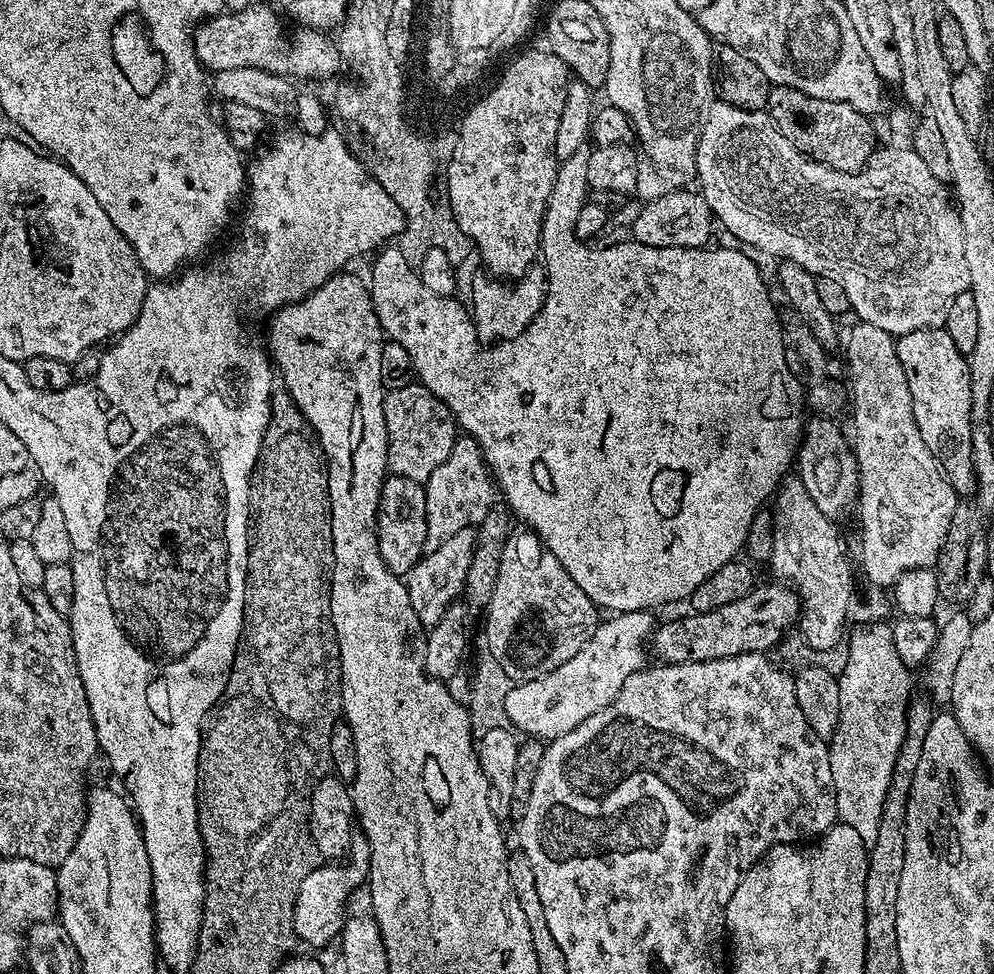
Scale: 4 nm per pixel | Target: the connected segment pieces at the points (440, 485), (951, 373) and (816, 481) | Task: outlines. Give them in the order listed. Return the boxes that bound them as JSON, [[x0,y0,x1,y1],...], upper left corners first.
[[424,434,496,551],[896,328,977,498],[794,418,860,518]]

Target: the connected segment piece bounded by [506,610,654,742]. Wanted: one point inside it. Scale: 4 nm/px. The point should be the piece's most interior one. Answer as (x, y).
(546, 708)

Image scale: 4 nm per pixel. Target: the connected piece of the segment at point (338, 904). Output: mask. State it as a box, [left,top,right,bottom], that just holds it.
[291,838,368,948]

